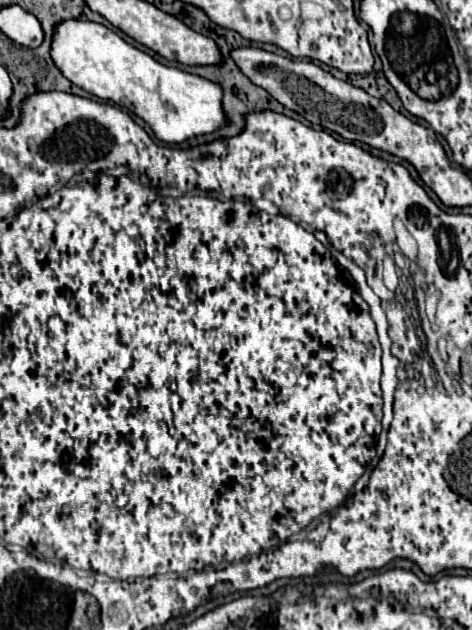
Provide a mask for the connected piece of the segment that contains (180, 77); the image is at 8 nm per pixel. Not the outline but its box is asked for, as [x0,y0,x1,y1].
[50,19,224,143]

